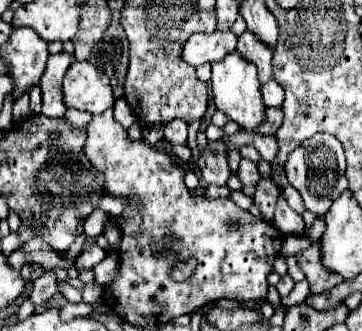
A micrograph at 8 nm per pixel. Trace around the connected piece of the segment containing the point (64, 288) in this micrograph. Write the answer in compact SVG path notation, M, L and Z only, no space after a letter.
M58 281L58 291L70 303L78 303L82 300L81 291L66 282Z

